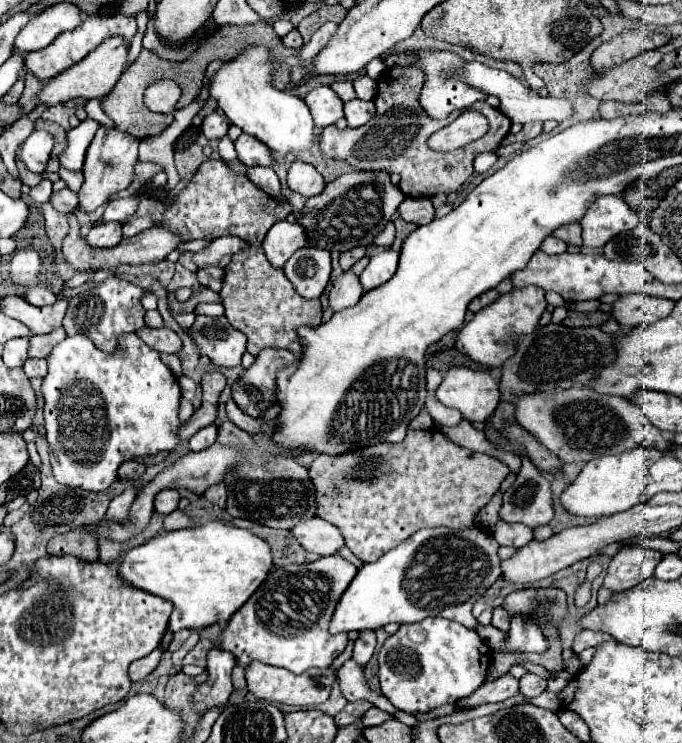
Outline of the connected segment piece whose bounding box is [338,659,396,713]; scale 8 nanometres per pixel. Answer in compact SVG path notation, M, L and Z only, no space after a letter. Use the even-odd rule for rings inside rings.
M348 659L340 669L338 669L338 683L340 683L340 691L348 701L358 701L358 699L366 699L372 705L376 705L378 709L384 709L388 713L394 713L396 709L388 703L388 699L378 693L372 691L368 687L368 681L364 677L364 669L354 661Z

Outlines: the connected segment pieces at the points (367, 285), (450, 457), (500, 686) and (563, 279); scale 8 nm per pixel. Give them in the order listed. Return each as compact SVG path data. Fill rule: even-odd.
M388 249L384 253L374 255L370 259L368 267L360 275L360 283L362 283L364 291L370 291L370 289L380 287L382 283L386 283L394 275L396 267L398 267L398 253Z
M408 429L402 443L378 443L360 451L330 457L316 455L310 467L310 477L316 487L316 515L328 523L334 523L346 541L346 547L364 563L378 561L384 553L408 539L412 533L424 527L450 527L464 529L474 525L474 515L494 497L502 479L510 473L508 465L492 455L470 451L452 443L438 429Z
M502 675L494 681L480 685L472 695L468 695L468 699L460 699L460 703L456 703L456 709L476 709L488 703L500 703L514 697L516 693L518 679L514 679L512 675Z
M536 251L530 259L530 263L512 273L510 281L514 289L522 289L528 285L538 285L544 291L556 291L564 297L564 301L588 301L598 299L604 293L640 293L642 285L652 281L652 273L640 265L640 263L628 263L628 261L610 261L604 255L594 253L560 253L560 255L546 255L544 251Z

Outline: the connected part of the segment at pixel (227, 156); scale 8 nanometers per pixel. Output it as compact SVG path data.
M222 137L220 139L220 145L218 145L218 151L220 151L220 157L224 161L234 161L236 159L236 151L234 151L234 145L228 137Z

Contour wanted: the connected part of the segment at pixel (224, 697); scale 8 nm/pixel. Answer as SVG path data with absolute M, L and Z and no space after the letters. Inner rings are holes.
M218 647L208 653L208 679L194 691L194 711L206 713L210 709L222 707L228 703L230 693L234 691L230 671L236 665L236 659Z

